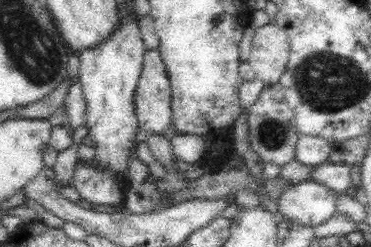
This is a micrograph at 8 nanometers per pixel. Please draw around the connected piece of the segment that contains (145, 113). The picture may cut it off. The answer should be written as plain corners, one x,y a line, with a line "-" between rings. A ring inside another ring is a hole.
147,50
135,90
135,109
141,138
152,133
169,139
176,133
171,102
171,82
161,55
159,51

